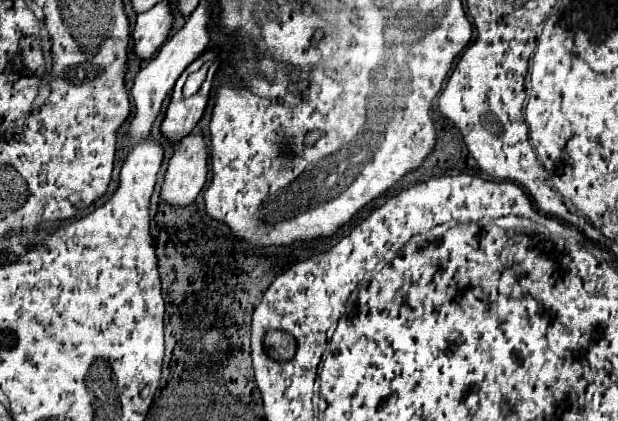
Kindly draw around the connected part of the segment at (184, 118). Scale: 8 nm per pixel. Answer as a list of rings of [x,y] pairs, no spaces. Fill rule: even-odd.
[[[209,49],[205,51],[199,59],[195,59],[183,73],[181,77],[177,79],[175,87],[173,87],[173,93],[171,93],[171,103],[169,103],[169,109],[165,113],[165,119],[161,123],[161,133],[167,141],[171,141],[173,145],[177,145],[183,137],[187,137],[195,125],[199,123],[203,111],[205,111],[205,105],[207,105],[207,99],[209,99],[209,91],[211,91],[211,83],[213,83],[213,77],[219,69],[219,59],[217,59],[217,53],[215,49]],[[203,63],[211,63],[209,67],[209,73],[207,73],[207,79],[203,83],[203,87],[199,89],[197,95],[189,97],[189,99],[183,99],[181,97],[181,89],[187,81],[187,77],[191,73],[195,73],[197,69],[203,67]]]

